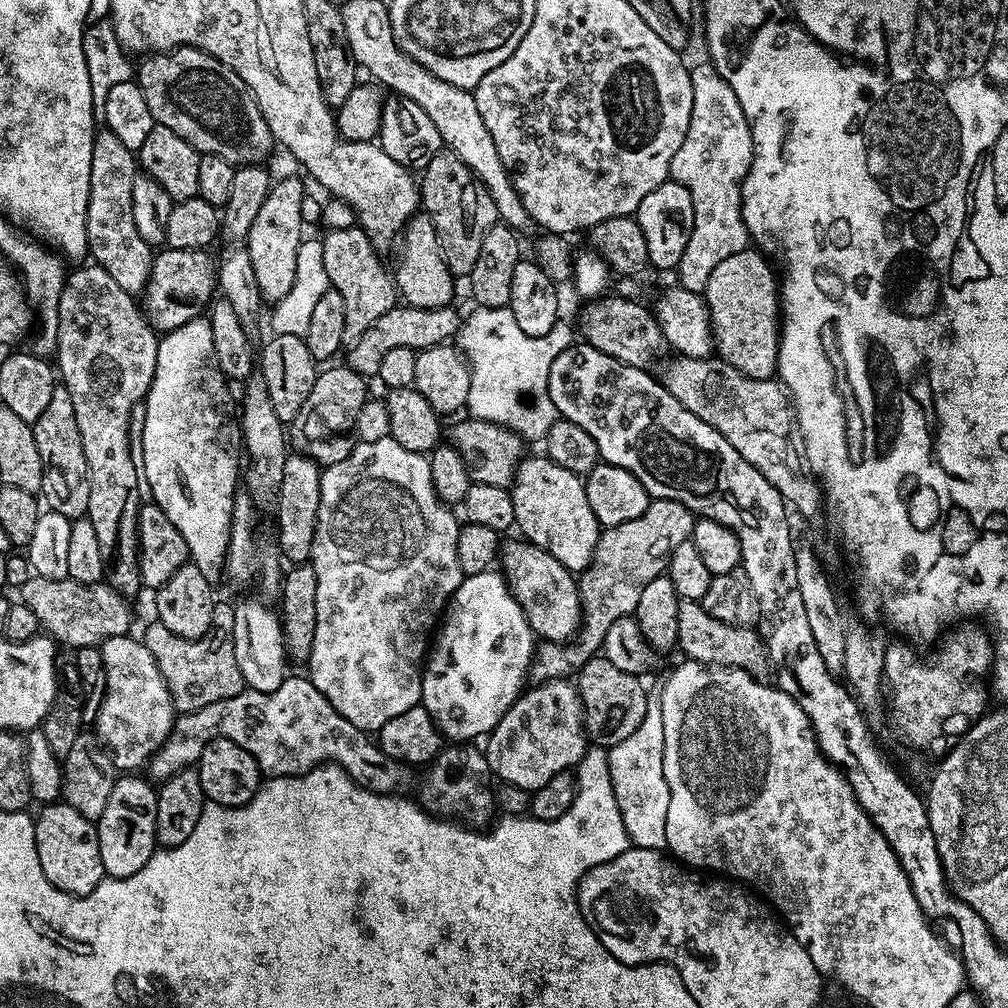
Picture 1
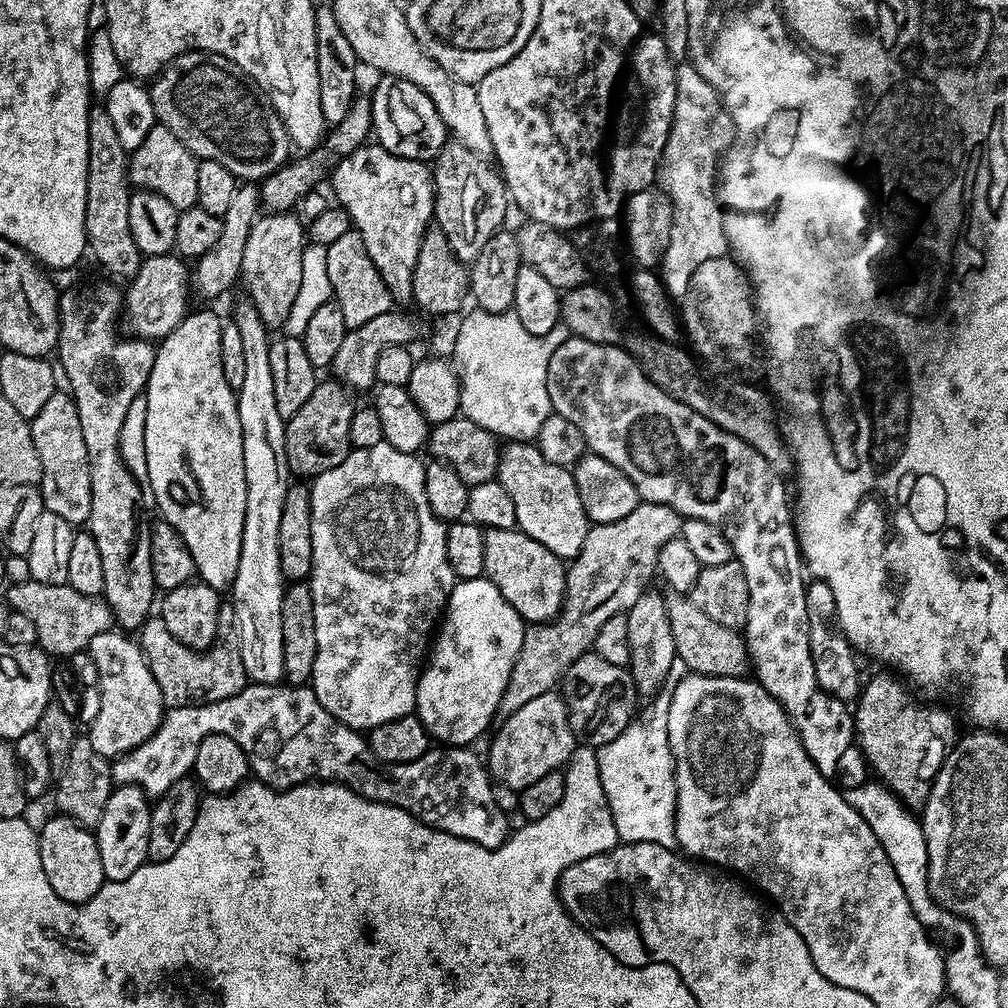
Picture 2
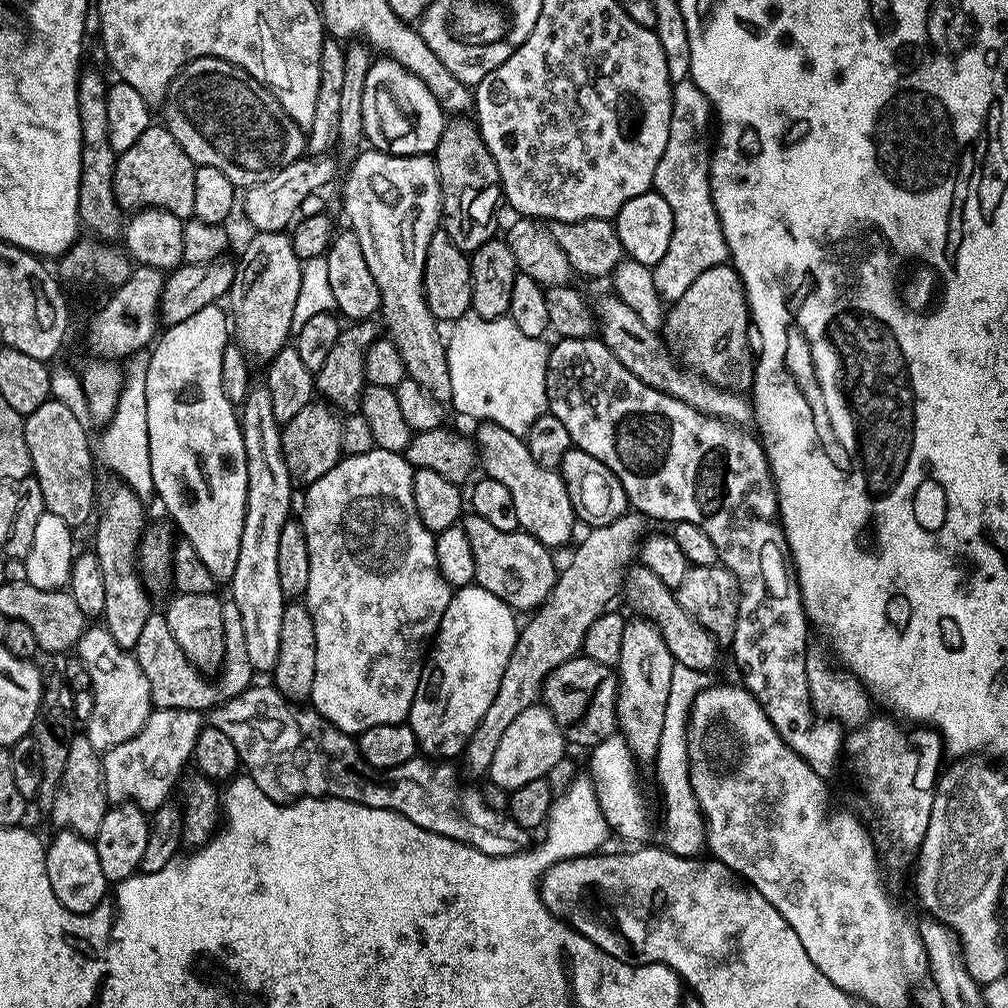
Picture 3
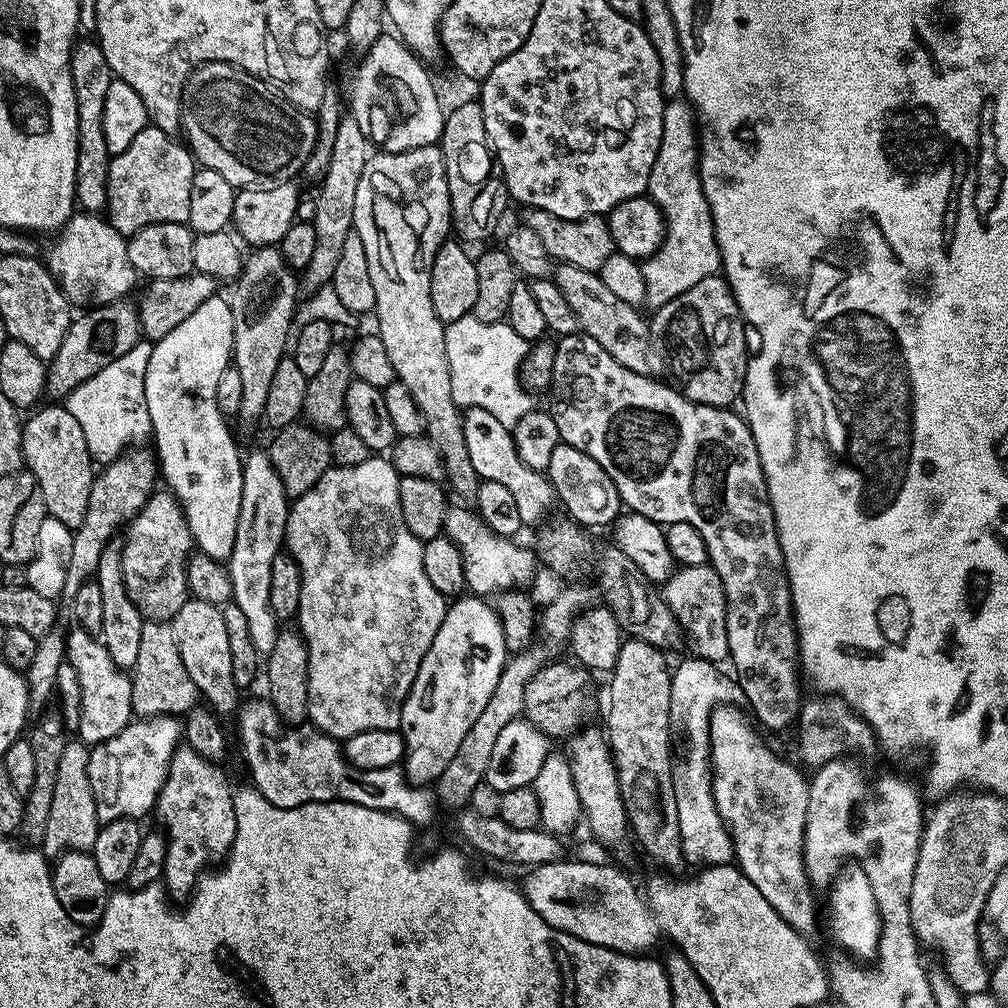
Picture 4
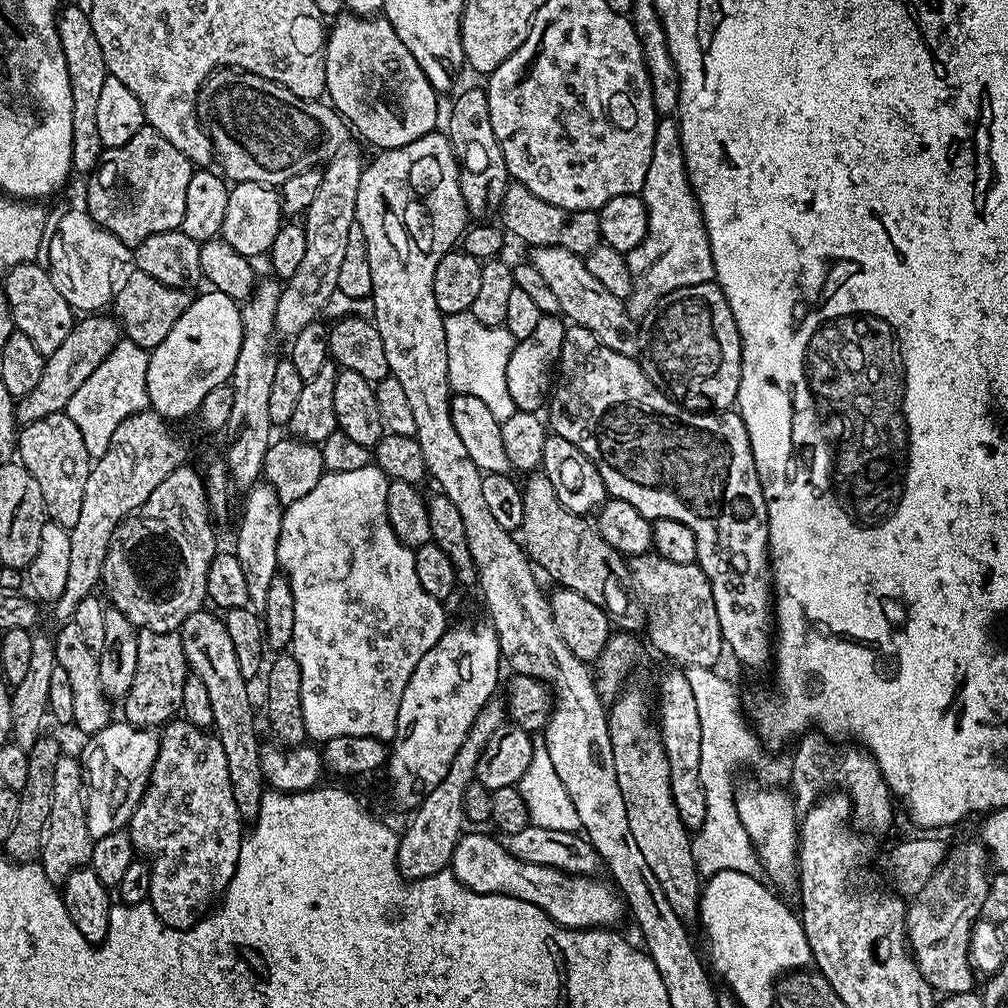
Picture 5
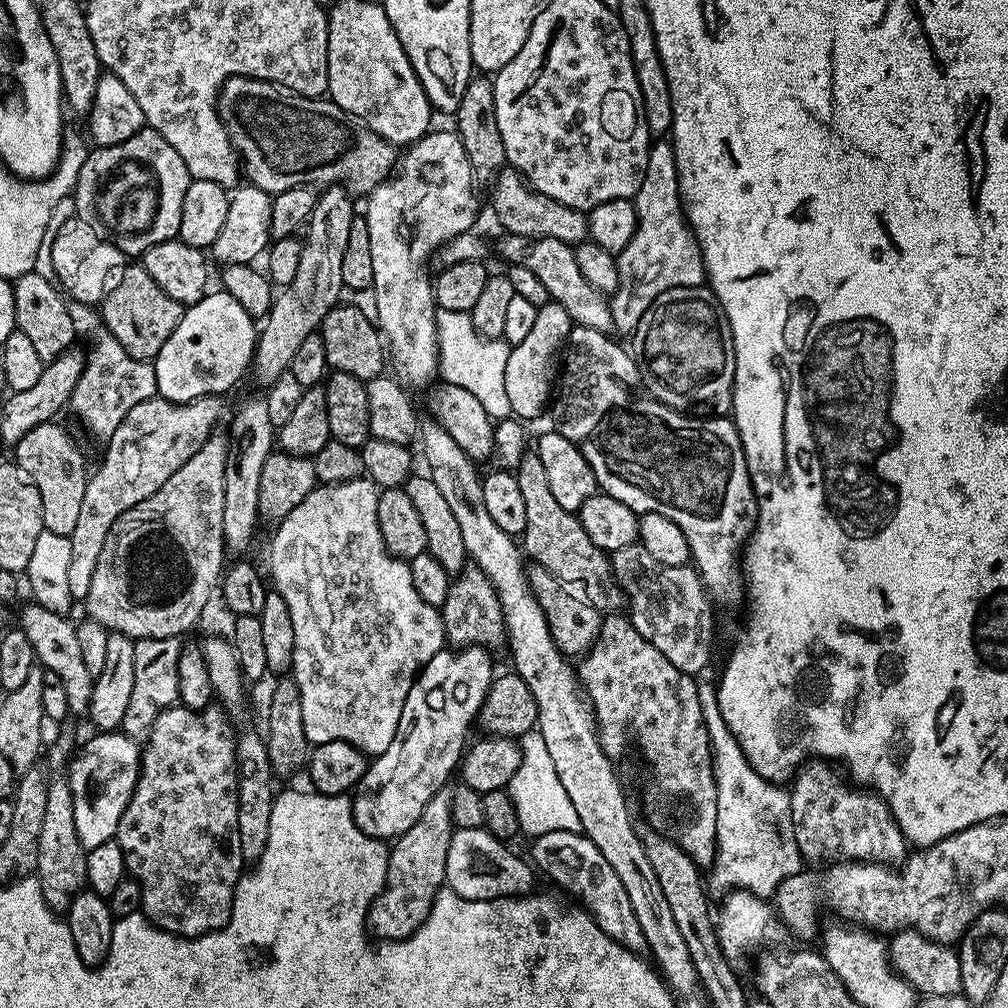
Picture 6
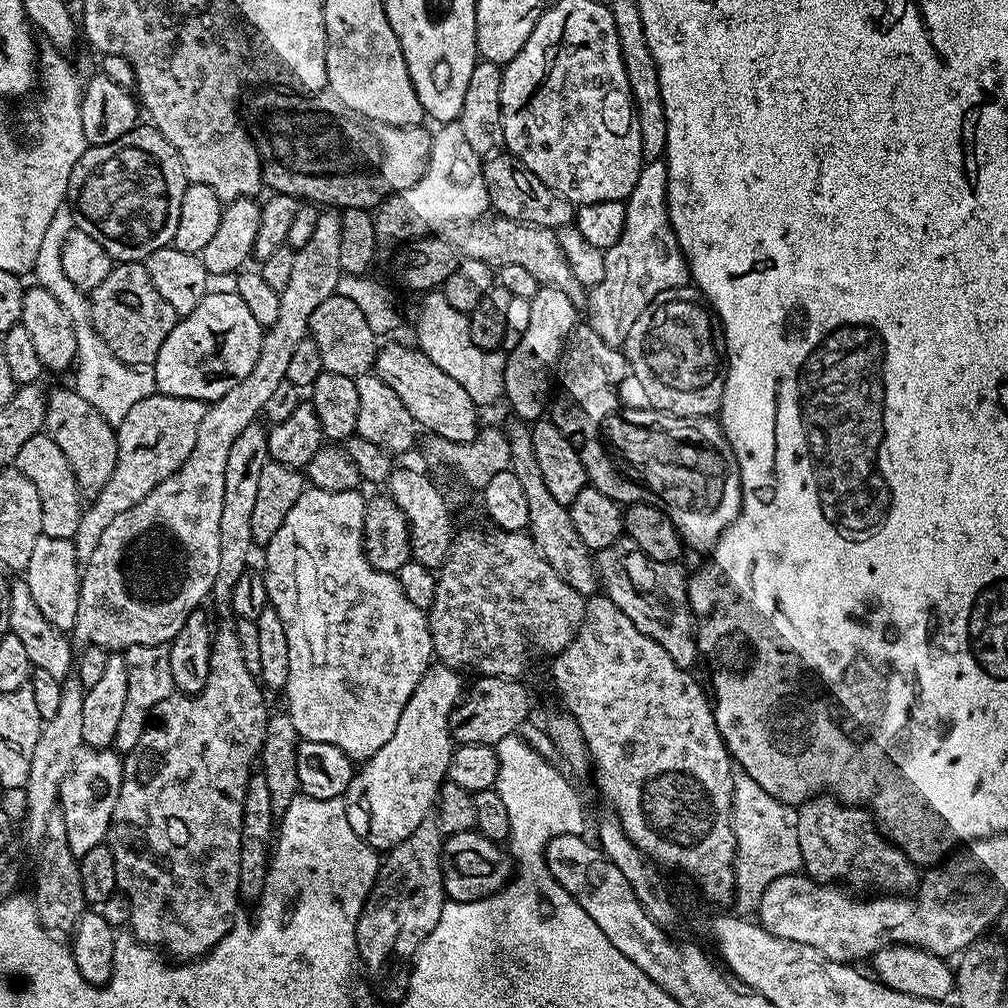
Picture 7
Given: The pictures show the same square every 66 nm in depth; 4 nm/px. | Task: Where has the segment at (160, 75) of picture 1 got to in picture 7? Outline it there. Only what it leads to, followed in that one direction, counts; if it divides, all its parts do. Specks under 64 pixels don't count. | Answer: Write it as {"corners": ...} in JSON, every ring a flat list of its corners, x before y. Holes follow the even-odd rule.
{"corners":[[256,90,252,97,248,100,248,105,242,108,242,120,246,125,247,133,251,136,253,144,257,148,257,154,260,156,261,166,263,168,263,183,272,187,273,193,281,192,287,196,295,196,304,202,311,202,316,206,331,206,336,210,346,208,367,208,375,209,381,203,382,198,387,198,395,193,406,190,410,186,414,186,414,182,418,182,424,177,424,173,428,171,428,160,432,157,432,136,430,132,424,129,424,126,413,126,411,128,399,128,398,126,390,126,386,122,378,122,366,118,362,114,358,114,358,110,350,110,341,102,337,96,331,94,285,94,280,90]]}

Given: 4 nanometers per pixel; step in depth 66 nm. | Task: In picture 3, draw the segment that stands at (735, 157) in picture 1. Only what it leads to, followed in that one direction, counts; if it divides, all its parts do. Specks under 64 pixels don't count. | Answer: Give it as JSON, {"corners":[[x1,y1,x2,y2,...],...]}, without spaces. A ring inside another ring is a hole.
{"corners":[[689,78,672,85,670,138,666,138,666,150,662,150,662,158,658,158,652,179,652,188,662,194,666,202,670,202,670,210,674,214,670,246,666,246,662,262,658,262,652,269,654,286,665,302,682,298,698,274,729,259,726,238,722,234,708,185,714,147,714,132,708,129,708,123,713,123,713,120,712,104,706,94,698,90,696,83]]}

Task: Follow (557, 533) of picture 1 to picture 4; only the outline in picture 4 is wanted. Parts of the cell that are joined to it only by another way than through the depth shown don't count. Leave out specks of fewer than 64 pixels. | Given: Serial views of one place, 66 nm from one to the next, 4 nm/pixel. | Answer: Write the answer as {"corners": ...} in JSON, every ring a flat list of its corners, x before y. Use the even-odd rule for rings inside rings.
{"corners":[[469,408,463,413,462,419,466,434,466,446,470,450,474,470,480,475,481,480,502,482,502,486,507,486,510,494,514,494,518,505,518,514,522,514,524,525,539,525,547,517,544,515,551,510,552,504,557,503,556,492,548,481,547,475,530,470,530,466,526,466,522,462,522,458,518,458,513,429,502,426,502,422,498,422,498,418,494,418,494,414,490,414,490,410]]}

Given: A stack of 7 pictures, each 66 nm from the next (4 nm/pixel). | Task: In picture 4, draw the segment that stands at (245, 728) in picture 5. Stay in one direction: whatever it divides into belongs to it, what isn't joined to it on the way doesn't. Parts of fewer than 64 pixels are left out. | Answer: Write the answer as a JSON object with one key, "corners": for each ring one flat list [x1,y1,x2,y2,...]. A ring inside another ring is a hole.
{"corners":[[190,598,184,603,182,610,178,610,178,614,172,616,170,623,174,638,178,642,178,654,182,654,182,666,186,666,189,685,203,699,204,696,208,699,205,700,207,707,211,708,213,712,219,714,221,717,227,718,228,715,231,717,239,709,242,703,242,690,236,684,236,679,234,678,230,620,227,615,224,617,224,612,225,609,221,605]]}

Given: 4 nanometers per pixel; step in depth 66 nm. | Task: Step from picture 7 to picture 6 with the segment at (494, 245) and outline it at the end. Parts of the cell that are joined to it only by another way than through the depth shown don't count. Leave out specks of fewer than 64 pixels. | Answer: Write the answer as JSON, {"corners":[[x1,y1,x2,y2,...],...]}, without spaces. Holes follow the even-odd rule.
{"corners":[[501,235,500,252,508,259,509,265,521,264,532,271,546,286,549,297,570,314,573,325,611,333,613,331,612,315,608,305,609,297,599,292,586,278,582,278,582,270,578,270,578,262,573,245,558,242,558,238,540,238,538,236]]}

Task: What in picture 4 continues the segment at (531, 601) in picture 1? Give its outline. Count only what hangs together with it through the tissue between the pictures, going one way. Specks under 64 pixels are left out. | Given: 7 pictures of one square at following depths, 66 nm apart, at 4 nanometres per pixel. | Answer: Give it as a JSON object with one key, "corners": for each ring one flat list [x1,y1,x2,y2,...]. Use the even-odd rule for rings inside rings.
{"corners":[[453,503,444,516,443,535,450,537,462,550,463,566,466,570,466,588,473,596,481,598,499,594,513,586,528,586,536,576,538,557,531,547,515,544,515,539,496,536,494,530,484,525,479,513,471,507]]}

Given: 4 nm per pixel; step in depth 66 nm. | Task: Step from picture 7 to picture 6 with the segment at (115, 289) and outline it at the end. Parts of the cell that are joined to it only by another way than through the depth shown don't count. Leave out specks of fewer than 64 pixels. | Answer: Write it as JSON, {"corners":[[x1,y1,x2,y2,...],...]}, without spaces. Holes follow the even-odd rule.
{"corners":[[142,266,125,267,124,273,107,289,102,303,99,305,99,316,110,335,125,348,126,354,142,361,155,361,162,350,166,338,174,334,174,326,178,326,180,315,185,305,179,304]]}

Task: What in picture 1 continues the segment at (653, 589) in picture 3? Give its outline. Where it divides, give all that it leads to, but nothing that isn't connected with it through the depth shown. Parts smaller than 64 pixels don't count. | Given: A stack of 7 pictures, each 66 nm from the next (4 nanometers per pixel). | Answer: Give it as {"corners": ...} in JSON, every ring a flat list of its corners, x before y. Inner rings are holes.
{"corners":[[681,600,678,606,678,630,676,642,689,661,714,668,741,668,757,680,767,681,773,675,774,665,768,659,764,640,755,627,734,626,730,622,718,622,718,618,701,606,699,600]]}

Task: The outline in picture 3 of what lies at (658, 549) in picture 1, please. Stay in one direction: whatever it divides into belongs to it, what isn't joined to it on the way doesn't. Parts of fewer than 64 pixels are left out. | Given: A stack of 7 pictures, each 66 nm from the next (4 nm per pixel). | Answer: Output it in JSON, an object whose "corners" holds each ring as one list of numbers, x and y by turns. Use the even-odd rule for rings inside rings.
{"corners":[[629,510,622,518,606,526,591,529,587,533,589,536,577,546,572,561,565,568,563,565,559,569,552,593,525,619,529,619,525,624,523,621,516,637,516,645,510,654,510,662,506,662,506,670,502,670,502,682,498,682,498,694,494,694,494,702,490,702,482,722,478,722,478,730,470,734,470,742,464,747,462,768,469,777,480,775,483,777,487,773,490,762,494,762,494,754,498,751,498,741,502,739,502,734,506,734,510,722,514,722,514,718,518,718,522,710,533,707,541,699,548,675,558,666,562,666,562,662,572,659,583,649,586,630,594,626,596,619,617,607,616,599,618,601,621,599,622,589,626,583,626,569,637,559,638,549,646,535,644,524,646,525,646,517,641,512]]}

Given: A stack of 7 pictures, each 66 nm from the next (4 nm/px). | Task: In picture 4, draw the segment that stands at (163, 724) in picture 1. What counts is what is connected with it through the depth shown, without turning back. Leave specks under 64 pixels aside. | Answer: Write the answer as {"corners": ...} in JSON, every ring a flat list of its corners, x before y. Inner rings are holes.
{"corners":[[76,626,73,627,73,632,70,631,66,636,66,662,70,666,74,666,74,670,78,670,78,682,82,682,82,714,80,715,80,731,78,733,79,739,83,740,85,744,89,746,95,746,106,742,110,738,114,738,114,734,118,734,127,724,132,723,134,719,134,713,132,710,132,682,129,676,129,673,125,669,114,666,114,658,110,658,110,654,106,650,104,641,97,638,93,633,88,632,85,628]]}

